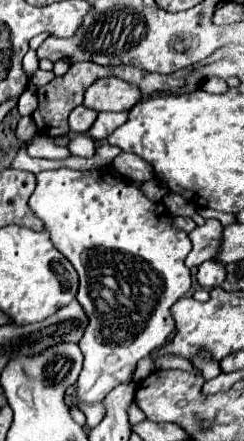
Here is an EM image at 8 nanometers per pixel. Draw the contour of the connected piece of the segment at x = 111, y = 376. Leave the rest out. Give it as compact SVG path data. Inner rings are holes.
M54 169L38 173L36 181L36 189L28 201L30 209L44 221L56 249L78 271L80 289L76 299L90 317L90 325L78 343L84 355L84 367L76 387L76 403L90 405L102 401L116 385L128 383L136 363L160 347L174 331L170 307L190 289L190 269L184 265L184 259L192 245L188 235L172 225L172 215L162 203L150 201L136 183L120 175L104 169Z

